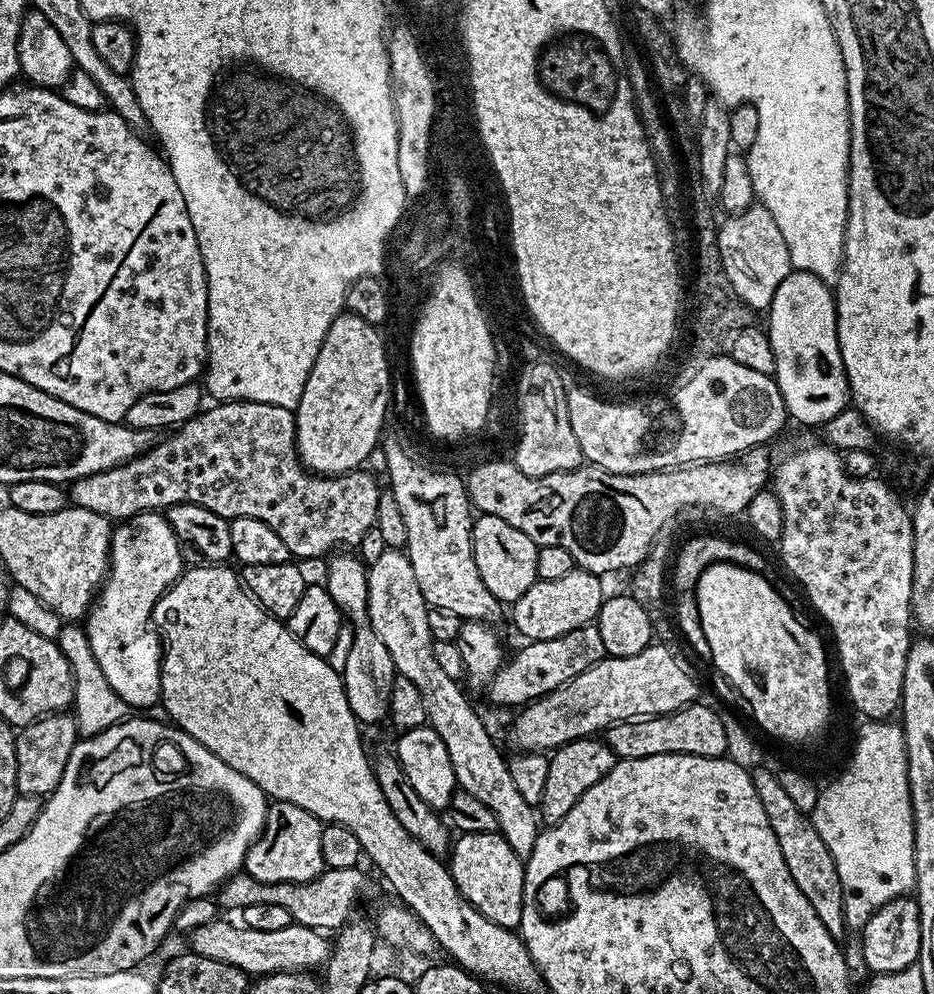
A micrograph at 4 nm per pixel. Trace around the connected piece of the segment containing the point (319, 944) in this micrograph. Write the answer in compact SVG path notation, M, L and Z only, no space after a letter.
M217 918L205 925L198 926L187 937L191 955L201 956L202 958L210 958L214 962L226 962L230 966L234 966L238 970L247 972L249 977L263 978L272 976L276 972L298 972L301 974L311 973L312 968L319 969L321 966L327 965L330 955L330 940L328 940L323 931L315 928L307 928L301 924L293 922L290 926L282 926L282 930L250 930L241 926L239 923L231 924L228 920Z

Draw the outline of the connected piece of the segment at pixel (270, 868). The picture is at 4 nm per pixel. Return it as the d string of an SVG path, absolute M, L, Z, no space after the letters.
M281 800L269 803L268 813L264 815L264 828L246 854L243 871L263 884L308 884L318 879L326 870L322 858L323 829L322 821L302 810L302 806Z

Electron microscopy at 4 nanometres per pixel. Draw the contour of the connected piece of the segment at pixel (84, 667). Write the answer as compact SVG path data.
M74 622L65 623L55 641L66 662L70 662L72 667L72 698L77 733L81 737L96 736L125 719L130 712L128 703L118 698L118 694L114 694L114 690L106 682L106 674L102 674L102 666L98 666L88 645L85 629Z

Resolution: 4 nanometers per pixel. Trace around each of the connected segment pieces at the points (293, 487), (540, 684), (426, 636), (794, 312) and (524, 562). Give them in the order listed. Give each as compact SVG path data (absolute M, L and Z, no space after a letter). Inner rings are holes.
M225 400L205 407L193 420L179 425L164 441L117 468L84 476L70 484L70 500L77 508L94 510L113 522L127 522L143 512L167 510L175 504L197 504L227 520L258 518L286 542L289 553L301 561L335 553L339 544L359 545L362 534L375 528L382 489L365 470L342 476L313 475L300 463L296 451L296 417L293 409L249 400Z
M594 624L579 627L560 638L531 641L523 646L513 659L511 657L500 668L489 684L486 694L496 704L523 707L568 684L578 674L584 673L590 666L607 657L602 636Z
M386 551L382 554L382 558L378 558L378 562L374 562L368 568L368 621L372 624L374 634L378 634L378 638L382 638L382 643L386 645L386 650L390 650L390 658L394 662L397 673L414 682L414 686L418 686L418 694L422 694L427 723L440 735L442 742L446 742L446 754L450 754L450 766L454 766L457 785L493 811L494 818L497 819L498 831L504 841L512 847L514 854L526 858L534 850L536 839L540 837L542 831L537 809L530 802L526 802L526 798L522 798L522 794L515 788L509 761L506 756L504 760L499 746L492 741L483 718L472 709L467 696L469 693L462 687L461 681L450 678L442 670L442 666L438 666L438 658L432 649L434 641L430 634L428 609L428 604L422 598L422 590L418 590L418 581L414 578L414 566L410 566L407 551Z
M793 270L782 282L782 286L778 286L772 305L766 309L766 316L768 316L768 324L766 323L768 341L774 350L776 362L774 379L788 407L789 417L800 424L823 426L827 420L834 418L834 414L838 414L850 404L848 375L838 346L836 297L829 281L809 272Z
M477 515L472 522L472 549L474 550L474 566L478 566L478 574L482 574L482 582L494 598L498 598L511 606L516 603L530 586L536 581L538 570L537 545L522 530L514 530L510 522L497 516Z

